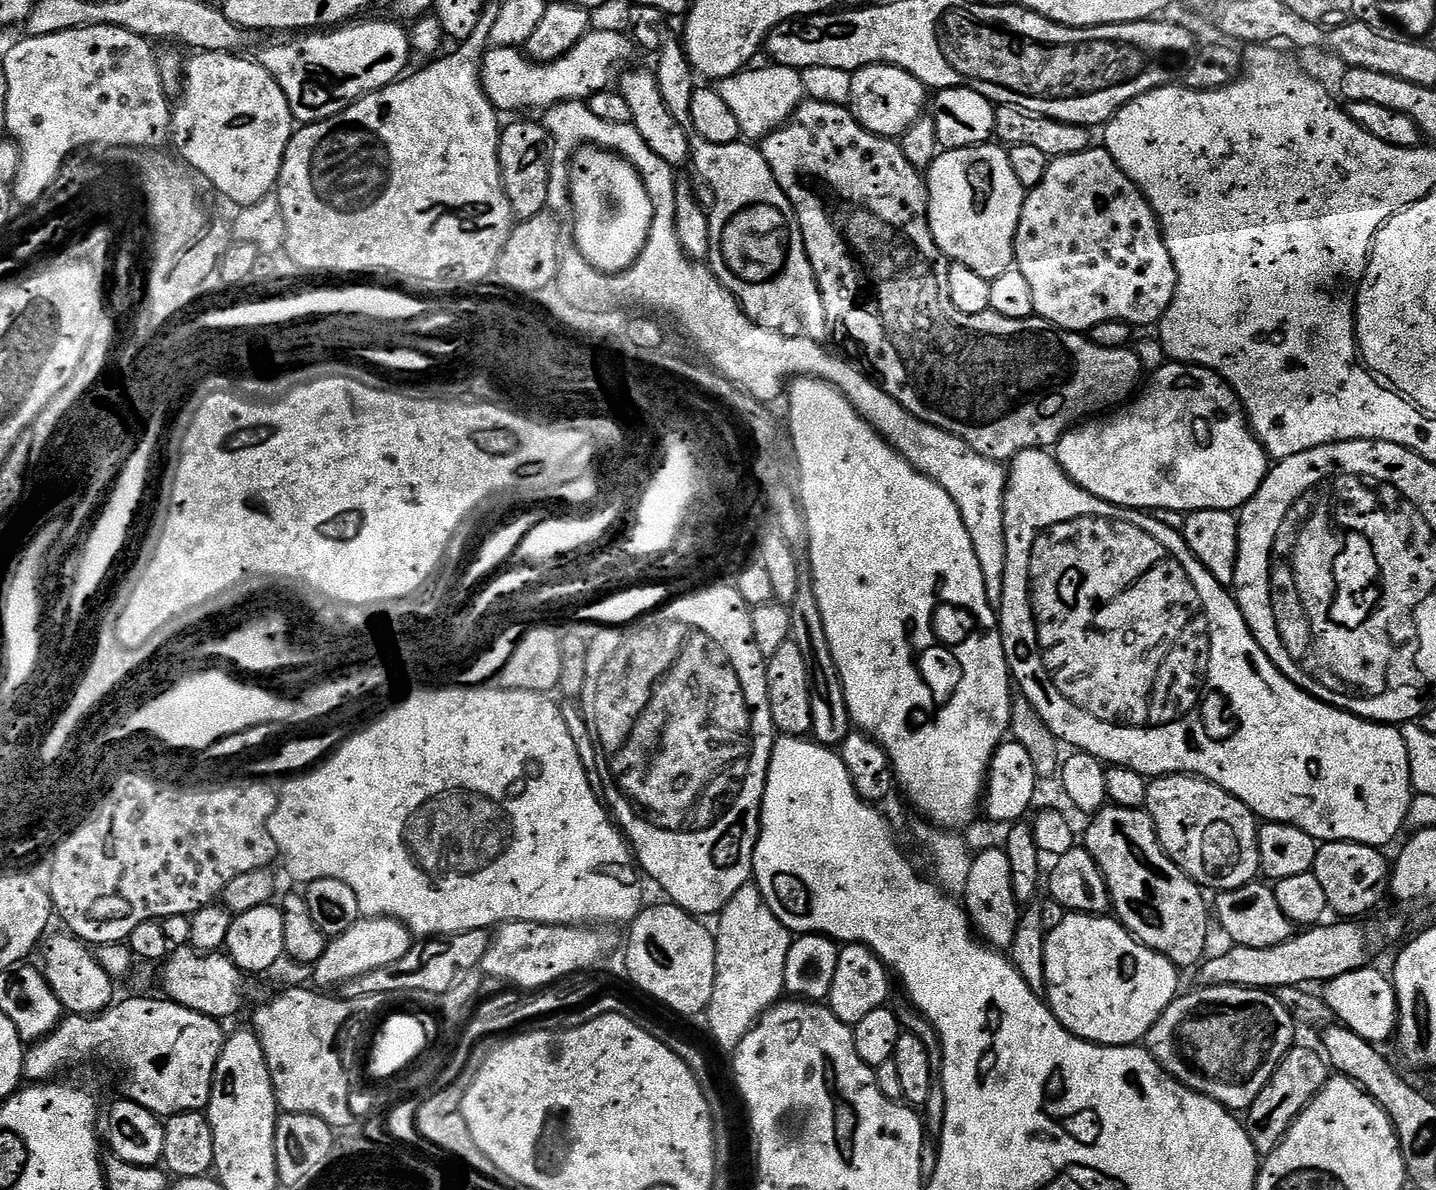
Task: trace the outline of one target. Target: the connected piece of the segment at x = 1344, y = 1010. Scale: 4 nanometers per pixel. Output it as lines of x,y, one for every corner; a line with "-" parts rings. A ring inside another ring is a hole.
1376,966
1359,968
1325,981
1320,995
1343,1027
1354,1030
1359,1037
1372,1044
1383,1045
1382,1042
1391,1035
1393,1037
1399,1027
1396,988
1391,979
1376,969

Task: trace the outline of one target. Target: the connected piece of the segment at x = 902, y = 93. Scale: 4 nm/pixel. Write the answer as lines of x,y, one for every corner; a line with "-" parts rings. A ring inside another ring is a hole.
871,64
851,73
853,85
850,88
849,105
852,116
863,128
879,136
899,138
903,136
919,116
925,115
926,89
918,78
895,64

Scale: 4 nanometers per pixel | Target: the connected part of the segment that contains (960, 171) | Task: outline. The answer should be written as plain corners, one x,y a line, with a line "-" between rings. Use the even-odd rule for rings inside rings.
996,142
976,144
973,148
949,148
941,151
940,155
936,157
936,161
926,169
926,183
928,185
928,221
932,237
949,261
953,264
970,266
970,270
974,270
974,274
982,274
982,278
990,281
998,278
998,274
1006,274
1006,270
1010,270
1014,266
1016,259
1016,231
1018,230
1018,222
1022,218
1022,206
1026,195
1022,182
1018,182
1018,177
1014,175
1014,170
1010,167
1007,151

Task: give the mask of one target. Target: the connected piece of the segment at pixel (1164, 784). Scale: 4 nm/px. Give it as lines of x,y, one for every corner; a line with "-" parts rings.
1158,776
1148,785
1148,803
1146,805
1148,817
1154,822
1156,833
1160,839
1162,850
1169,858
1182,869
1193,882
1200,885
1201,889
1209,890
1213,893
1234,890
1238,886
1246,886
1253,883
1261,875
1260,870
1260,833
1258,831
1257,817
1246,807
1241,800
1234,798
1226,790
1222,790
1217,784
1211,784
1209,780
1203,780
1200,776

